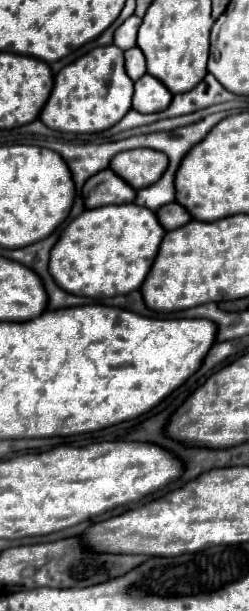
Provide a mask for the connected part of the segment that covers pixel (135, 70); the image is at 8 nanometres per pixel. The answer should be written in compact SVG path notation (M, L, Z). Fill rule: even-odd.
M139 47L125 51L125 69L133 81L141 79L147 73L147 61L145 61L145 55Z

